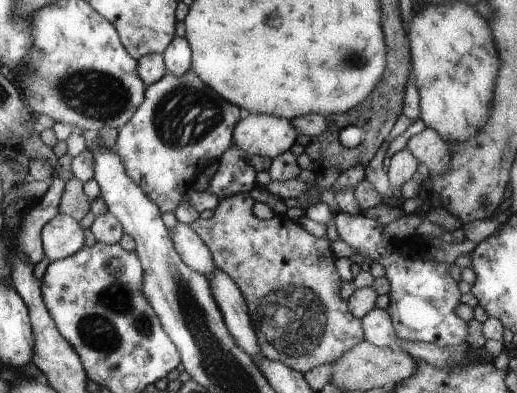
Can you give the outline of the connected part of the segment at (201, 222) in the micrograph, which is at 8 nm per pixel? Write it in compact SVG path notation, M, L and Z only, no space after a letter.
M249 193L223 198L213 210L212 218L200 218L190 225L211 252L214 264L237 284L243 294L260 354L264 358L281 362L303 375L320 365L339 361L365 341L365 334L361 330L362 320L354 316L339 296L341 278L335 268L335 254L329 240L309 234L298 221L289 219L286 214L275 214L268 220L256 218L252 212L254 203Z

